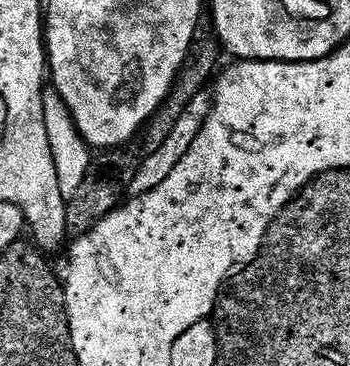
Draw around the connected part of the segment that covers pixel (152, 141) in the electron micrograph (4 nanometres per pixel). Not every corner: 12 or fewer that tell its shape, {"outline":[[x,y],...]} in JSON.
{"outline":[[213,29],[192,36],[182,70],[136,144],[97,159],[69,199],[66,225],[86,234],[122,205],[140,164],[219,69]]}

